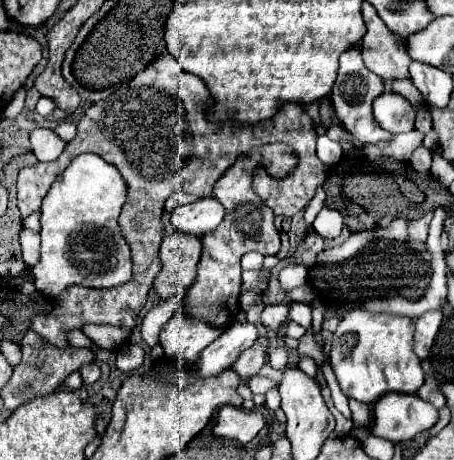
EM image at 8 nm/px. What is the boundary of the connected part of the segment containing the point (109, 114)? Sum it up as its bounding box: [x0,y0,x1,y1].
[16,51,328,349]

